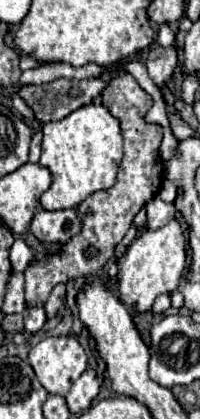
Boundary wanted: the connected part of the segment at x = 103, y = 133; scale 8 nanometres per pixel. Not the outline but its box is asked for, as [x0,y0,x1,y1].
[40,103,124,211]

